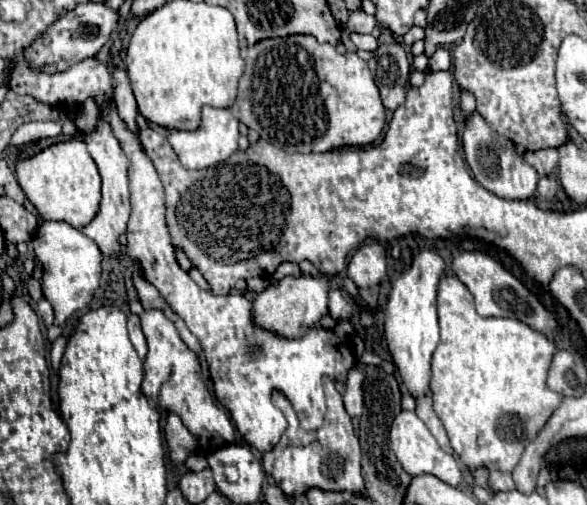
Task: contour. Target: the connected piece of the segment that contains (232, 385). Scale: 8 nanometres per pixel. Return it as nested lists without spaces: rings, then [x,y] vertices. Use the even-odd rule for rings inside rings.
[[[107,107],[107,121],[113,127],[115,137],[121,141],[131,165],[129,165],[129,187],[131,187],[131,217],[127,225],[127,259],[139,263],[143,277],[157,287],[167,305],[185,321],[191,333],[199,339],[209,375],[213,381],[215,397],[231,413],[231,419],[239,435],[257,451],[265,453],[277,445],[283,435],[287,421],[283,413],[271,403],[271,391],[279,389],[291,401],[297,411],[303,429],[313,431],[321,427],[325,417],[325,395],[321,377],[327,375],[333,381],[347,379],[347,373],[353,369],[355,355],[349,339],[337,337],[333,331],[313,327],[301,339],[283,339],[275,333],[269,333],[257,327],[251,321],[251,301],[241,295],[213,295],[203,291],[177,263],[175,249],[165,225],[165,203],[163,203],[163,185],[161,179],[141,149],[141,143],[117,117],[117,109]]]

